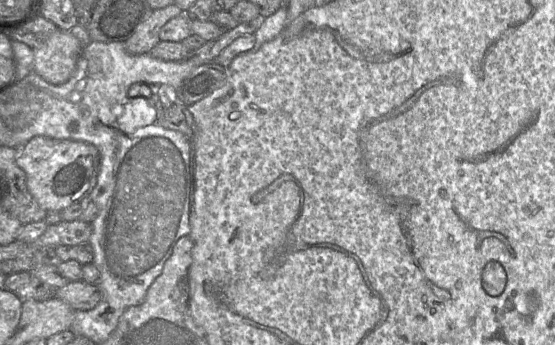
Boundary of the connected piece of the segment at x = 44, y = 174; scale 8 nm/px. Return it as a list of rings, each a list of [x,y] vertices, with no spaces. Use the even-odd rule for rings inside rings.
[[[35,136],[17,150],[16,163],[26,174],[27,188],[38,205],[47,212],[64,210],[82,199],[85,193],[91,193],[96,184],[101,166],[101,155],[99,150],[90,143]]]

